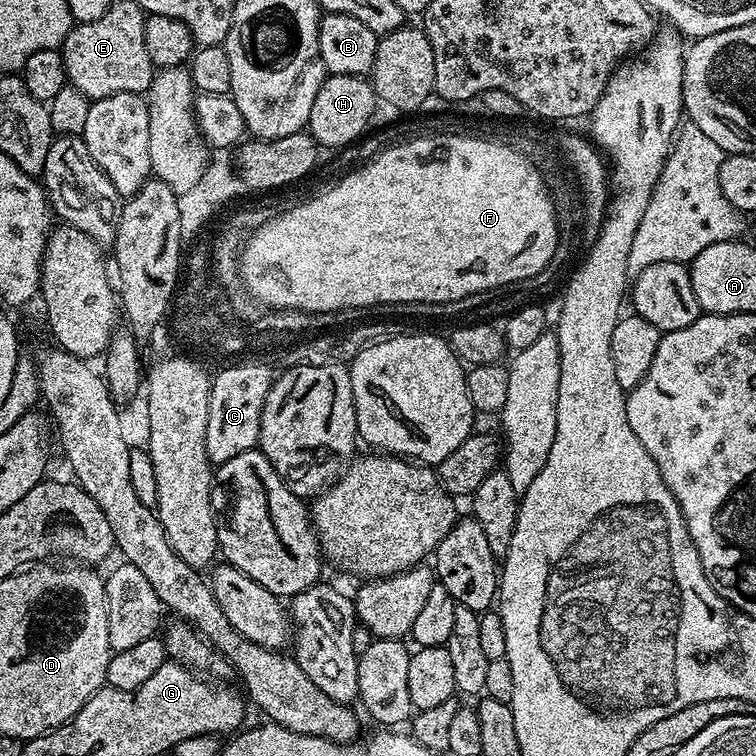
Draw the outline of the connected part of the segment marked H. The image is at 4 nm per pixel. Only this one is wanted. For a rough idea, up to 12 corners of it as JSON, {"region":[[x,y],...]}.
{"region":[[325,75],[306,131],[344,149],[369,131],[371,79]]}

